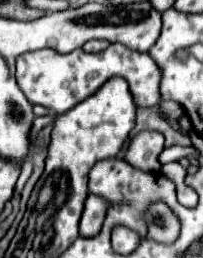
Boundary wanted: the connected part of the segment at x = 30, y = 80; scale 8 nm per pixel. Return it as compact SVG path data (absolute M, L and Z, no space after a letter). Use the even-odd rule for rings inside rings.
M112 43L108 49L98 53L86 53L74 49L72 53L60 55L52 49L24 53L16 59L16 83L32 105L42 105L56 111L58 115L70 111L80 101L94 95L104 81L122 77L128 81L136 107L154 107L160 101L160 67L148 53L132 51L120 43Z

